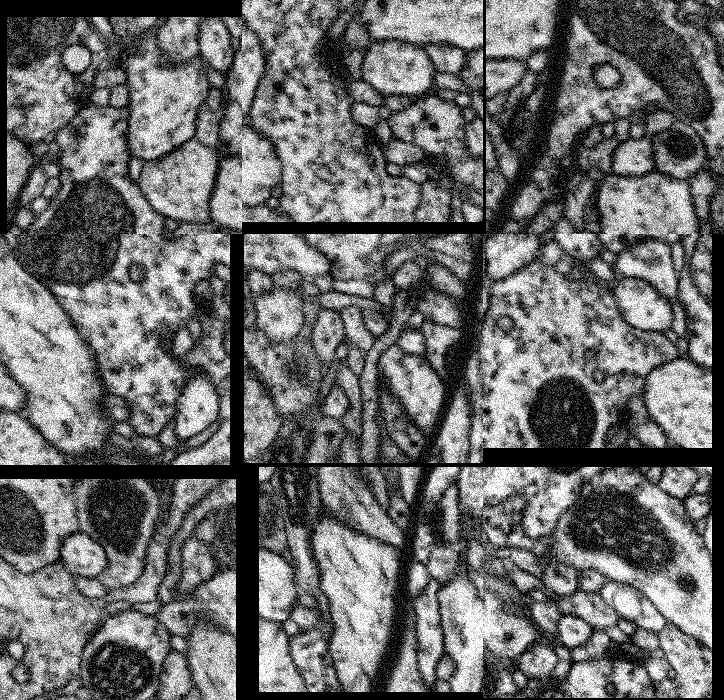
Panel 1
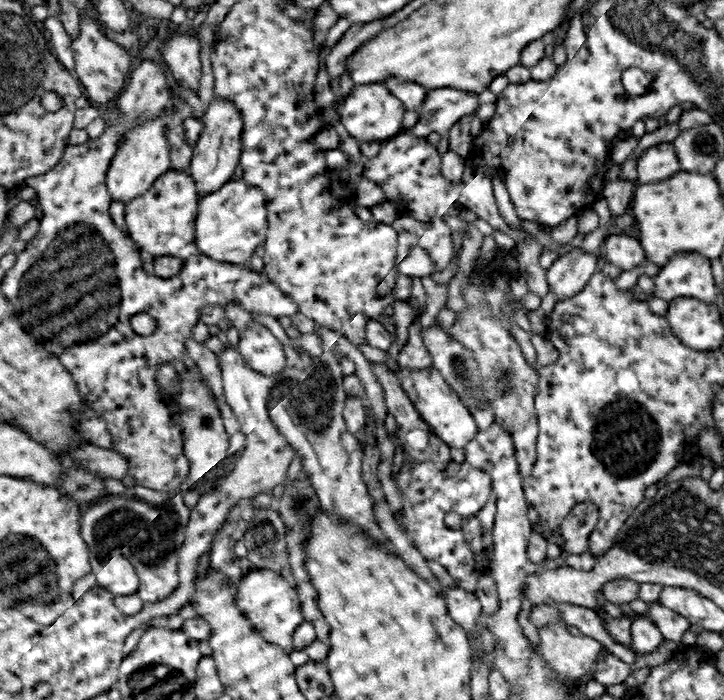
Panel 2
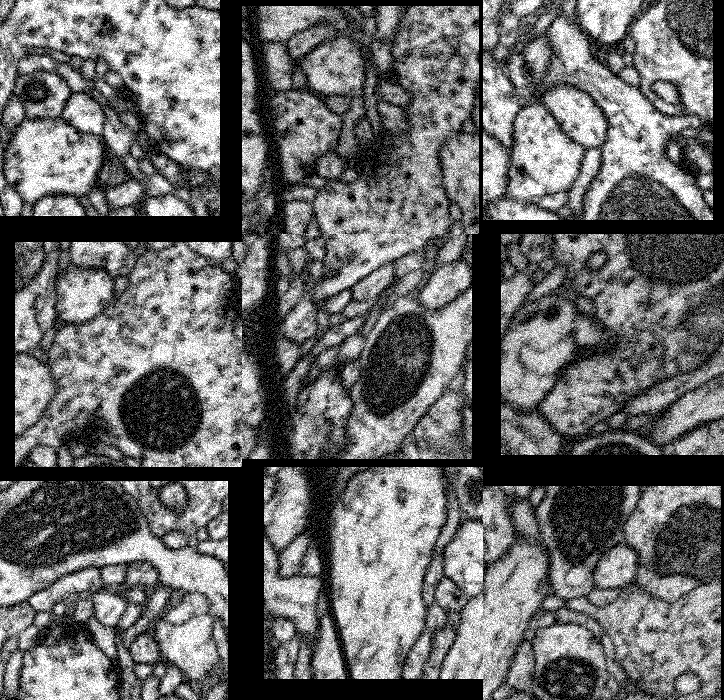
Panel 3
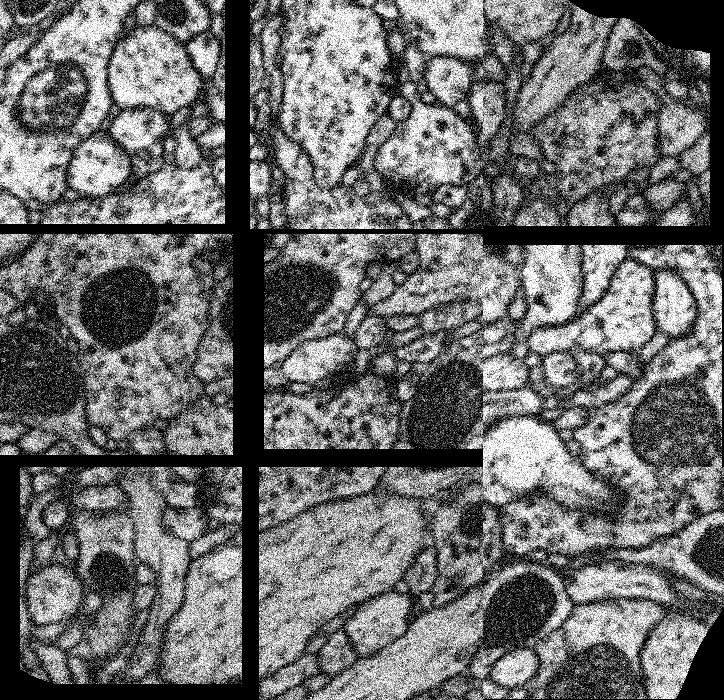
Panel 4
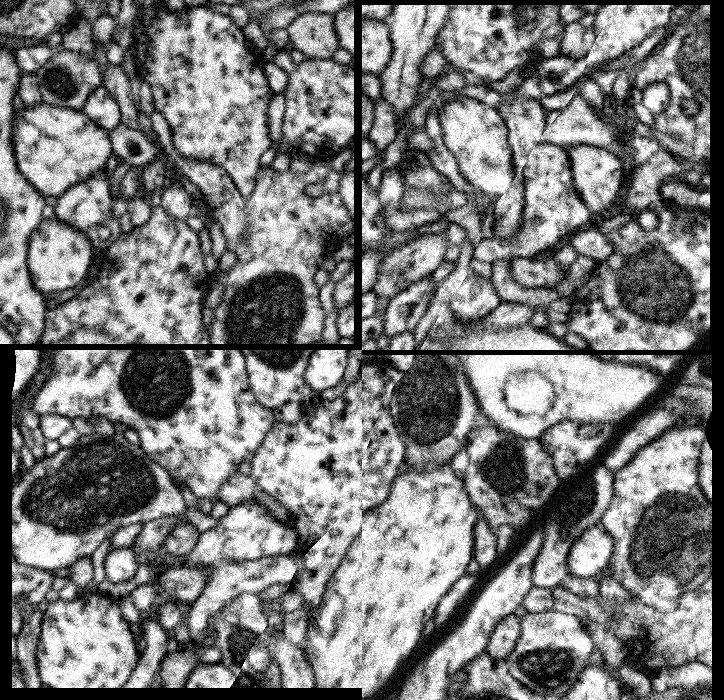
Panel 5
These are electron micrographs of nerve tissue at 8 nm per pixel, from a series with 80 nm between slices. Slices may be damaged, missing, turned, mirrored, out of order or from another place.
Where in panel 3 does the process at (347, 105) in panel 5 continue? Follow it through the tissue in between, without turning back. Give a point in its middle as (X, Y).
(295, 127)

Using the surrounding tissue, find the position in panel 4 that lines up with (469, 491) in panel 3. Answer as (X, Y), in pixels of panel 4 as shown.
(415, 569)

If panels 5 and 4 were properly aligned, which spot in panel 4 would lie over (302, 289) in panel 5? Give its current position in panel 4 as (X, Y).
(341, 288)

